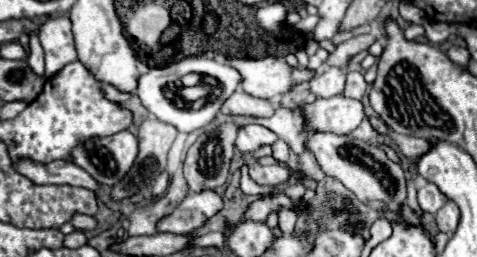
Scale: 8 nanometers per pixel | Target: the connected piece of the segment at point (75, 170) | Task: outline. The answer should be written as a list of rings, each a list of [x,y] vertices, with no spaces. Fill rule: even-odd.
[[[20,158],[16,160],[16,170],[34,184],[68,184],[88,190],[96,190],[100,186],[92,176],[88,176],[88,172],[78,168],[74,162],[64,164],[64,160],[56,160],[56,164],[36,164],[34,160]]]

